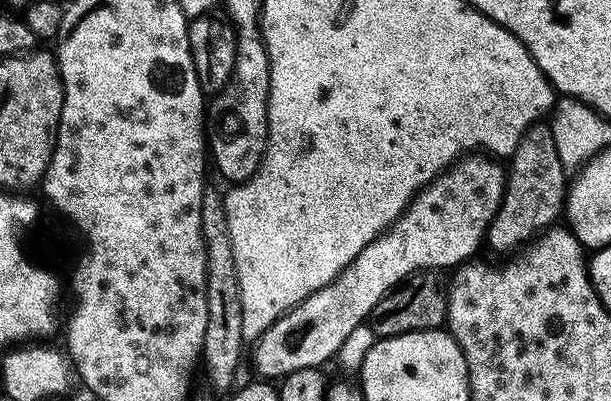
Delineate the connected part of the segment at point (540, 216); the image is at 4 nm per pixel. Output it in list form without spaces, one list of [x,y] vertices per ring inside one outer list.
[[[540,122],[524,134],[511,165],[504,204],[489,226],[486,238],[488,247],[499,254],[516,253],[552,229],[558,223],[557,218],[564,215],[569,191],[569,172],[559,157],[553,129],[548,123]]]

